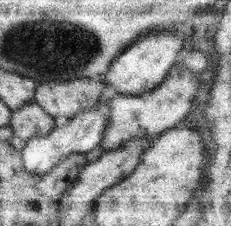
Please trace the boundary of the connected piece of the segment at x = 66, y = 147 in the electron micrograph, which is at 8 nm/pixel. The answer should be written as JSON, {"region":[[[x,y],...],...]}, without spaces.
{"region":[[[109,85],[103,93],[101,93],[99,103],[97,103],[93,109],[90,108],[89,110],[84,110],[81,114],[75,115],[68,121],[67,125],[62,127],[56,126],[55,129],[49,131],[47,135],[29,139],[23,150],[20,151],[25,171],[45,175],[45,173],[53,169],[61,159],[65,159],[65,157],[69,157],[69,155],[75,155],[75,153],[86,154],[95,146],[100,145],[101,138],[105,135],[105,126],[107,126],[107,100],[109,100],[112,95],[113,87]]]}

